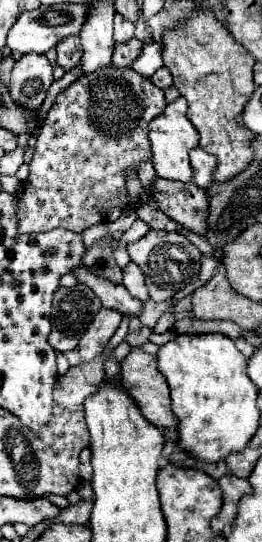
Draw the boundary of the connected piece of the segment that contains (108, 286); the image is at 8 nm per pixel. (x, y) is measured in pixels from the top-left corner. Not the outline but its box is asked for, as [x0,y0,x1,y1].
[72,267,142,317]

